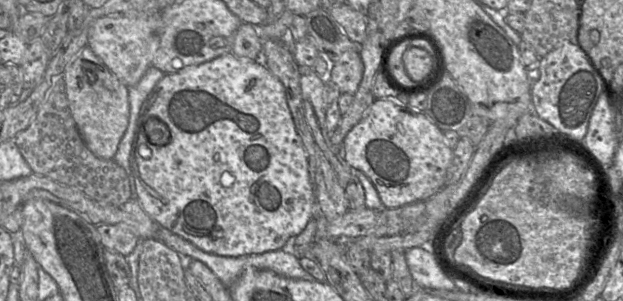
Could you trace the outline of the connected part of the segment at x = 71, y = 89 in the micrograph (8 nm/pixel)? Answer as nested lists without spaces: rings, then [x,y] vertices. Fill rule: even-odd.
[[[88,46],[82,49],[67,64],[64,80],[69,109],[87,148],[101,159],[113,160],[129,123],[130,104],[128,87],[120,82]]]

